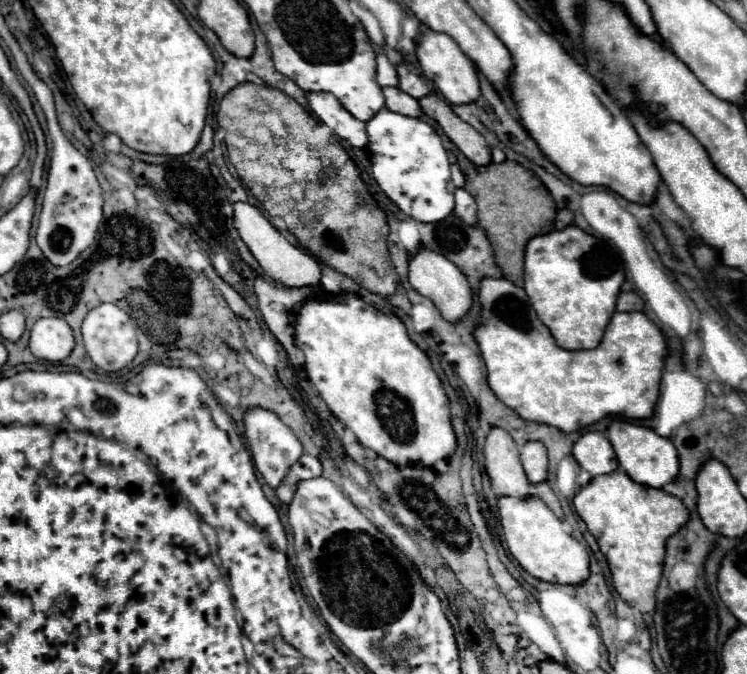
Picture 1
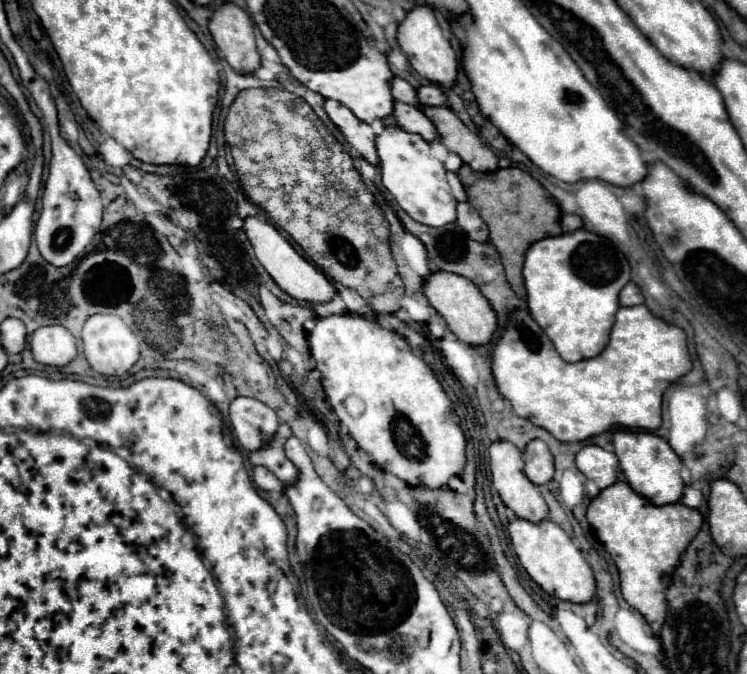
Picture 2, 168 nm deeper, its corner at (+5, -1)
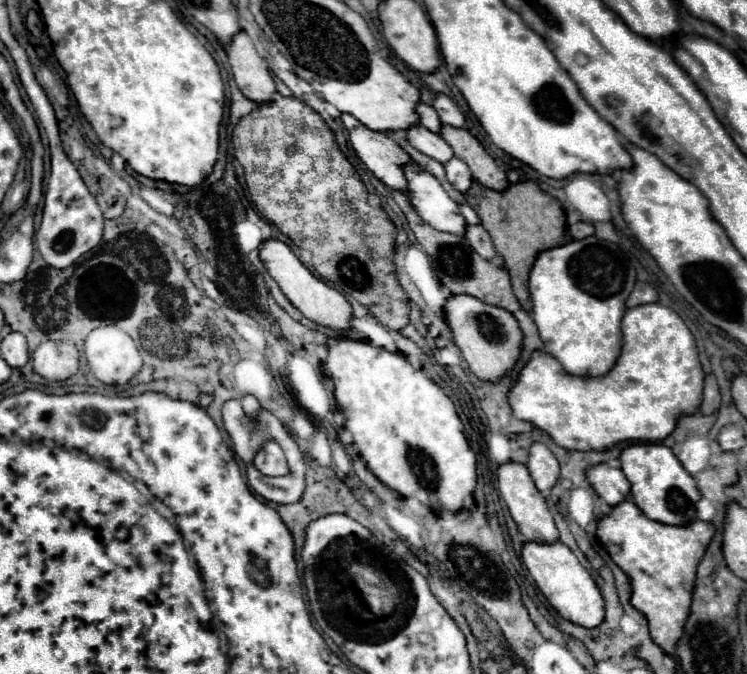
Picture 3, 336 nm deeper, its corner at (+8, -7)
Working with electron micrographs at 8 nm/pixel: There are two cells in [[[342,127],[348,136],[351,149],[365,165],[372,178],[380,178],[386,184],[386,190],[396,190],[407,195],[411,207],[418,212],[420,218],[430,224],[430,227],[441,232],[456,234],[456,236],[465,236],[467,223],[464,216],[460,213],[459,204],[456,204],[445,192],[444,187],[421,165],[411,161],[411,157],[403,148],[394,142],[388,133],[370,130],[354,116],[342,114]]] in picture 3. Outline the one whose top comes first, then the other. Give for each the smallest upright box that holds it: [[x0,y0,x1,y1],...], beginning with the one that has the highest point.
[[341,114,411,195],[403,161,467,236]]

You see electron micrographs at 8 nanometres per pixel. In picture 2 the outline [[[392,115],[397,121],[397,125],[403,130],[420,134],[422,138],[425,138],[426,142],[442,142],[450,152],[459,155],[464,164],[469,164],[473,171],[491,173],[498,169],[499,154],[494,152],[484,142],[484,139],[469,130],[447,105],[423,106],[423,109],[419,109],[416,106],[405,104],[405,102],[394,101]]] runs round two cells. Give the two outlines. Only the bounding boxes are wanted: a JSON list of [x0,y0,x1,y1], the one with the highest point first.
[[392,101,439,143],[422,105,499,173]]

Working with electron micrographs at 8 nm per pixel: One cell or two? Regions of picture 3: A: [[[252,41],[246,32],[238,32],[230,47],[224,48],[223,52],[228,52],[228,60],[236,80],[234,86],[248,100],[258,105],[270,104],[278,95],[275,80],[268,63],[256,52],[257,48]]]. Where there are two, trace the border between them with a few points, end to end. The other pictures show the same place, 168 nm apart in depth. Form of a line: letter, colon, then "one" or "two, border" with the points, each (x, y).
A: one

